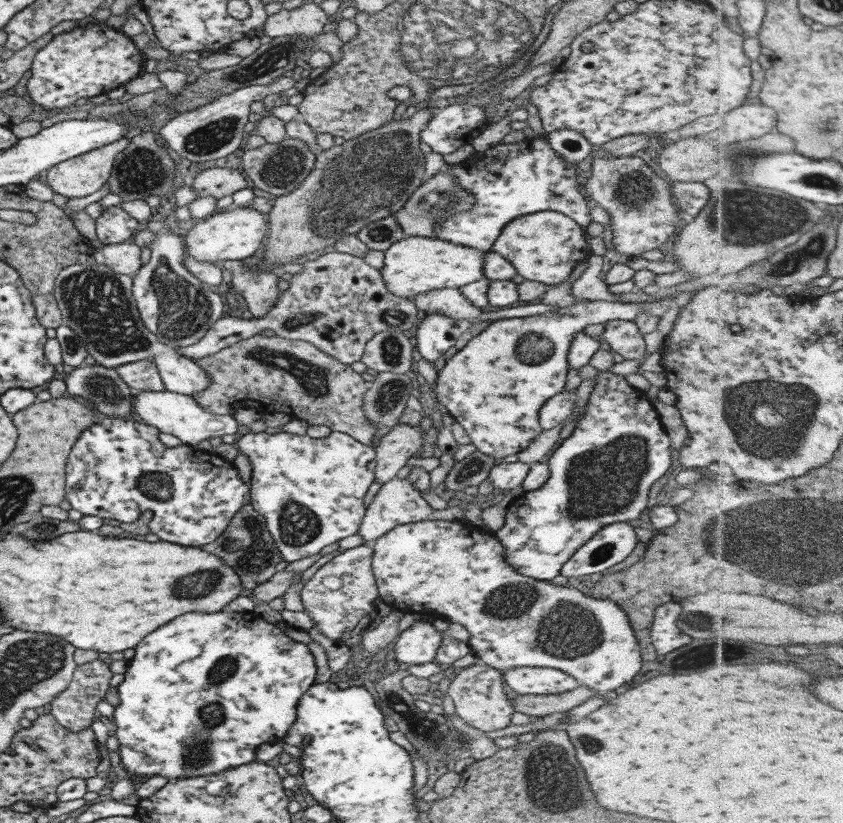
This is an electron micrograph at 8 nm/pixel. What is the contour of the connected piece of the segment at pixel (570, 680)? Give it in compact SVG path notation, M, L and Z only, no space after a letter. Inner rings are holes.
M518 667L504 675L506 684L517 695L550 695L568 693L580 686L574 677L557 668Z

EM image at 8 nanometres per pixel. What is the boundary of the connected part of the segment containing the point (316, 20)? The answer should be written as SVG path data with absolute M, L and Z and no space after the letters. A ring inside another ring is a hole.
M305 3L292 10L282 9L276 14L268 15L264 26L257 34L275 39L280 36L307 36L313 38L322 34L328 16L320 5Z

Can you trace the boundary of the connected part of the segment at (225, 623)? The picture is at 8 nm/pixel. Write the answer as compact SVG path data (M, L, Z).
M254 611L188 612L148 634L134 647L134 650L135 655L124 673L124 681L117 687L120 705L114 710L112 722L116 725L115 735L120 742L120 761L123 767L128 772L144 778L164 776L168 779L177 779L204 776L256 761L256 752L262 744L276 744L283 741L288 729L296 720L296 706L299 700L314 686L316 680L316 663L308 645L288 637L277 623L268 623Z

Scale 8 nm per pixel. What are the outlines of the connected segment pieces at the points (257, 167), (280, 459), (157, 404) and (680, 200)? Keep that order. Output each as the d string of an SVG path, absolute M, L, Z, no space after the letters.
M286 134L284 140L277 143L266 143L258 148L245 150L242 166L255 188L270 192L278 198L288 195L300 186L300 183L314 168L317 155L303 140L289 137Z
M284 430L275 434L251 432L241 436L236 445L252 467L249 503L264 516L283 560L294 562L308 558L318 554L324 546L358 532L367 509L364 496L375 481L374 471L366 467L370 460L375 459L375 450L370 445L362 444L343 432L331 431L324 438L315 439L307 434L300 436Z
M139 391L133 400L135 417L150 426L156 427L164 434L173 434L180 438L182 444L196 446L198 442L204 442L214 436L235 434L238 430L238 422L234 415L216 414L208 412L193 399L191 395L182 395L170 391L144 392Z
M673 181L671 191L686 220L695 218L710 201L709 188L702 182Z

